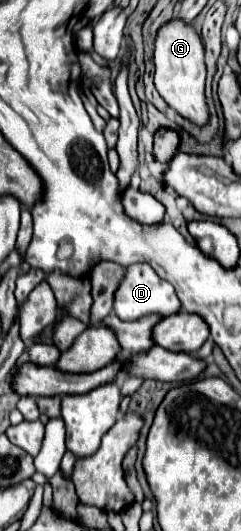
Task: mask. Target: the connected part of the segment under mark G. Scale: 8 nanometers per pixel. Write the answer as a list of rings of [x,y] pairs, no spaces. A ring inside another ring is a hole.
[[[183,20],[165,22],[155,36],[155,88],[163,100],[181,116],[203,126],[209,118],[205,104],[205,62],[203,40],[197,30]]]

